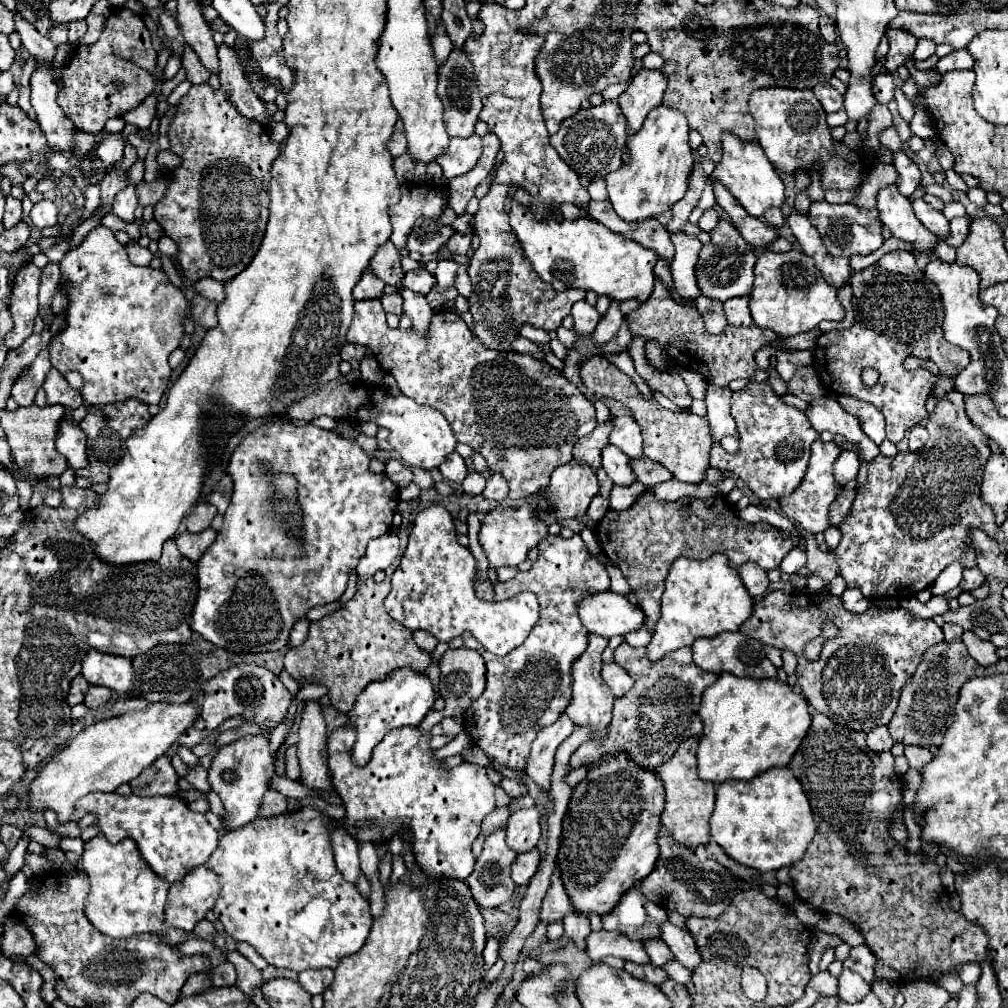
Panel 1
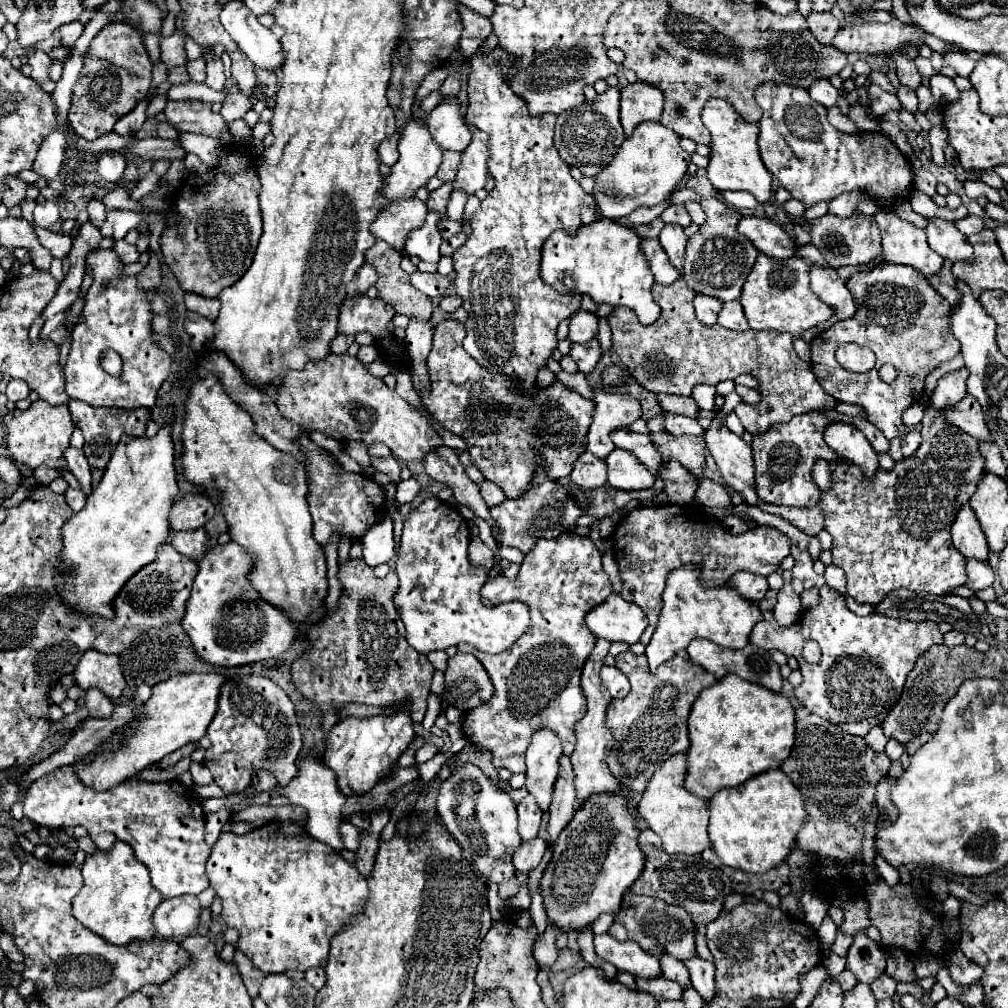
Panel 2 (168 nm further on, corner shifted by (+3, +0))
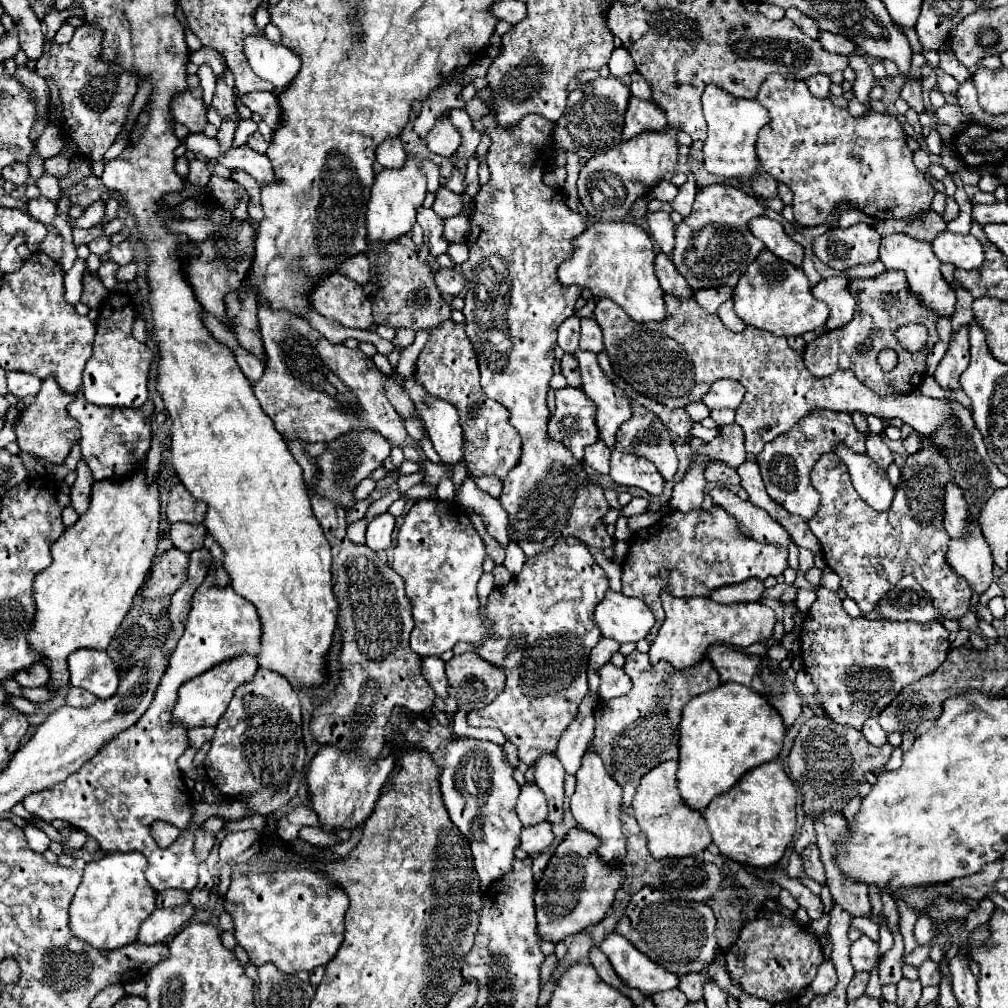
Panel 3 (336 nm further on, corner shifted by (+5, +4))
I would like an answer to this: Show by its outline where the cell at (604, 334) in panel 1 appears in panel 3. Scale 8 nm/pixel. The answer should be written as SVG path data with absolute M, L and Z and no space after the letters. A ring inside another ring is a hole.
M577 349L573 355L579 363L579 371L581 371L581 379L583 379L581 389L597 407L595 425L599 429L599 439L607 447L613 447L619 425L623 425L625 421L631 419L631 413L633 413L631 399L625 391L621 391L617 385L613 385L607 379L607 375L603 373L603 369L597 363L595 353Z

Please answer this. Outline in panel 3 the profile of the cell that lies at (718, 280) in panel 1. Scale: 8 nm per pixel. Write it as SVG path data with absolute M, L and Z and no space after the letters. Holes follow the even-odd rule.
M709 185L699 189L691 215L677 225L675 249L671 255L679 273L687 279L693 291L723 285L733 289L737 285L745 269L755 261L759 251L765 249L763 241L755 239L747 227L747 221L759 215L763 215L759 199L743 193L737 187Z

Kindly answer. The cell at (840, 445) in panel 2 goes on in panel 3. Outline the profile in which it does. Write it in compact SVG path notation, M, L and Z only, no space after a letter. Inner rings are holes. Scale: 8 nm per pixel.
M835 445L833 451L847 465L859 497L875 511L887 511L893 501L895 487L889 483L885 469L879 469L867 453L855 453L853 449L847 449L847 445Z

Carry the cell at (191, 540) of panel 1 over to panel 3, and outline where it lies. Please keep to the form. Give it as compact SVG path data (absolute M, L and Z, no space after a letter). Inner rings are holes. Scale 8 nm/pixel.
M175 523L171 525L171 541L177 549L185 551L185 553L191 553L195 549L201 549L203 547L203 541L205 541L205 535L207 535L207 529L203 525L191 525L191 523Z

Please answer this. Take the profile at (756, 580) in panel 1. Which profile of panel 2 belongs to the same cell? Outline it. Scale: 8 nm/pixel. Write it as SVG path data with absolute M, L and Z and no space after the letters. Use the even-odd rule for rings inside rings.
M735 573L731 579L729 579L729 587L737 589L737 593L749 601L761 601L769 589L767 585L767 579L761 577L761 575L753 575L753 573Z

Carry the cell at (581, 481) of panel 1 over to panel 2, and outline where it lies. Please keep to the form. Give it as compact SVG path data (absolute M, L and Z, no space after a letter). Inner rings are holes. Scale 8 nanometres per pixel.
M585 451L577 459L577 465L573 467L571 481L575 485L579 485L583 491L589 491L589 489L597 489L597 487L605 485L605 473L607 473L605 461L599 457L593 457L589 451Z

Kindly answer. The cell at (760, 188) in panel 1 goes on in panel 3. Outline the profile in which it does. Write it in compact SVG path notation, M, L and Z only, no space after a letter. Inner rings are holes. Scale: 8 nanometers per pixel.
M711 85L703 93L703 113L707 119L707 139L703 145L705 169L711 175L727 179L753 179L759 171L759 161L755 153L757 133L769 123L769 113L751 99L739 99L731 93Z

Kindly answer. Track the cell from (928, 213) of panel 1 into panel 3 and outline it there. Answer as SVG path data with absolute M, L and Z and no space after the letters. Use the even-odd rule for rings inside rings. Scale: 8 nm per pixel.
M945 229L931 241L931 247L943 263L947 261L961 269L977 269L983 263L983 247L973 235L961 235Z

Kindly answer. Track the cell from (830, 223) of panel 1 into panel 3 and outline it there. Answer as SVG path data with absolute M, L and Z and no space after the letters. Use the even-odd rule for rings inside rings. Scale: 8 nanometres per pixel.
M857 223L847 229L831 227L813 239L813 253L825 265L843 271L847 267L877 261L881 235L867 223Z

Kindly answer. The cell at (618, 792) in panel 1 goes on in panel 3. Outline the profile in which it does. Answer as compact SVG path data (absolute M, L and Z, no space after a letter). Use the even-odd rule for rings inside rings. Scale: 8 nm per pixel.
M573 827L549 859L535 893L541 939L555 943L563 941L565 937L581 933L585 927L599 923L611 909L625 871L621 863L603 863L595 847L599 847L599 839L593 833Z

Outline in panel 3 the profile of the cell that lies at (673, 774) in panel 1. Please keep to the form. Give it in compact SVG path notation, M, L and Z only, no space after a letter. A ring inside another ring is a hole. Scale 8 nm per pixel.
M665 761L651 769L651 773L643 775L639 789L633 799L633 817L637 819L639 827L643 829L649 845L649 853L657 859L663 857L689 857L705 851L711 843L711 833L707 829L707 821L703 819L701 811L687 807L677 789L677 761Z

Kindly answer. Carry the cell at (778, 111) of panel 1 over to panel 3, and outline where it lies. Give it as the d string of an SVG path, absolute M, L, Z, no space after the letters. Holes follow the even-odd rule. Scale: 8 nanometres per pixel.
M769 75L759 87L757 101L771 117L771 123L759 131L757 157L763 171L793 191L791 207L797 223L803 223L805 227L823 223L839 201L849 201L875 219L919 217L929 209L935 189L913 165L913 151L909 149L905 131L895 117L867 111L863 117L853 119L847 109L835 107L829 99L813 97L805 81L783 75Z

